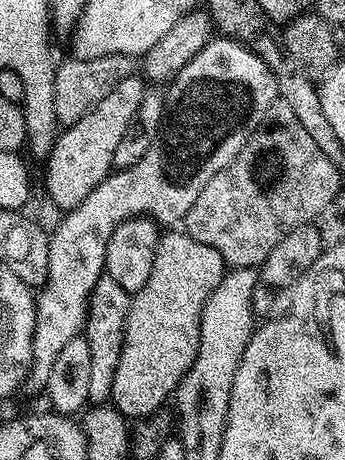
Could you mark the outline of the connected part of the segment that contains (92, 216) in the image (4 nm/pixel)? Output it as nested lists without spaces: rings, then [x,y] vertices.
[[[214,38],[210,40],[207,46],[203,46],[203,50],[199,50],[199,54],[195,54],[195,58],[191,58],[191,62],[187,62],[187,66],[183,66],[183,70],[179,70],[179,74],[174,76],[167,88],[167,108],[168,115],[161,122],[161,129],[155,138],[155,142],[151,142],[151,150],[147,150],[147,154],[143,154],[143,158],[139,158],[139,162],[135,162],[135,166],[123,168],[114,171],[106,180],[99,182],[99,186],[95,186],[95,190],[91,190],[91,194],[87,194],[87,198],[83,198],[83,202],[79,206],[68,209],[64,213],[65,216],[57,224],[57,229],[52,229],[49,237],[49,254],[47,260],[47,278],[45,284],[36,293],[37,313],[35,314],[35,334],[33,335],[33,345],[31,346],[31,354],[33,361],[29,367],[29,374],[25,377],[23,385],[24,391],[45,392],[47,382],[51,378],[51,366],[55,366],[55,358],[59,358],[63,346],[67,346],[67,342],[71,342],[74,338],[82,335],[85,331],[85,319],[89,313],[89,299],[91,292],[95,290],[95,282],[99,282],[99,278],[105,272],[105,255],[107,254],[107,242],[111,238],[111,234],[123,222],[127,222],[136,216],[146,215],[157,221],[161,226],[173,226],[176,222],[184,221],[187,210],[191,210],[191,206],[195,206],[195,198],[199,198],[199,190],[203,190],[203,186],[207,186],[207,182],[211,182],[211,178],[215,178],[215,174],[219,174],[219,170],[226,168],[230,162],[239,154],[239,150],[243,150],[243,146],[247,142],[247,138],[251,138],[251,134],[263,122],[263,118],[267,114],[267,110],[271,110],[271,106],[276,104],[279,97],[277,95],[277,83],[275,82],[275,74],[271,74],[271,70],[267,66],[267,62],[263,62],[263,58],[259,58],[259,54],[255,54],[246,44],[241,44],[237,40],[228,38]]]

